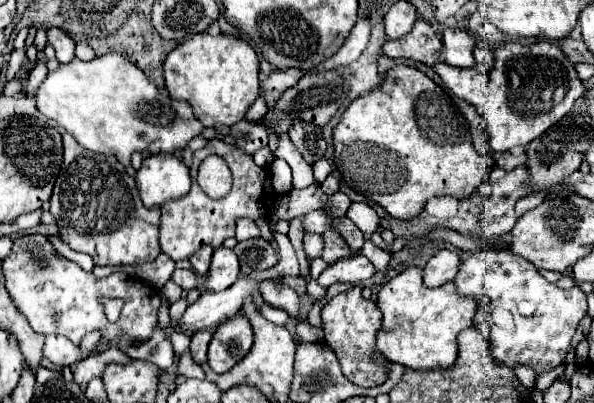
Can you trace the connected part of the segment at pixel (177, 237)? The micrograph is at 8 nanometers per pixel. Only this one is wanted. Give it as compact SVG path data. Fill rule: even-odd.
M218 138L208 140L208 144L202 150L194 152L194 162L190 166L190 176L192 176L190 192L186 196L182 196L182 200L170 200L170 202L162 204L160 244L162 244L162 252L166 252L172 260L190 258L200 248L200 244L212 244L214 248L222 246L222 242L226 238L236 236L236 218L248 218L252 222L256 218L268 218L270 206L274 204L274 198L278 198L278 194L276 194L276 190L272 188L272 182L270 182L272 180L270 168L256 166L252 156L246 156L240 148L234 148L232 144L226 146L226 142L222 142ZM210 154L216 154L216 156L224 158L230 172L232 172L232 176L234 176L232 190L222 200L208 198L196 182L198 166Z

